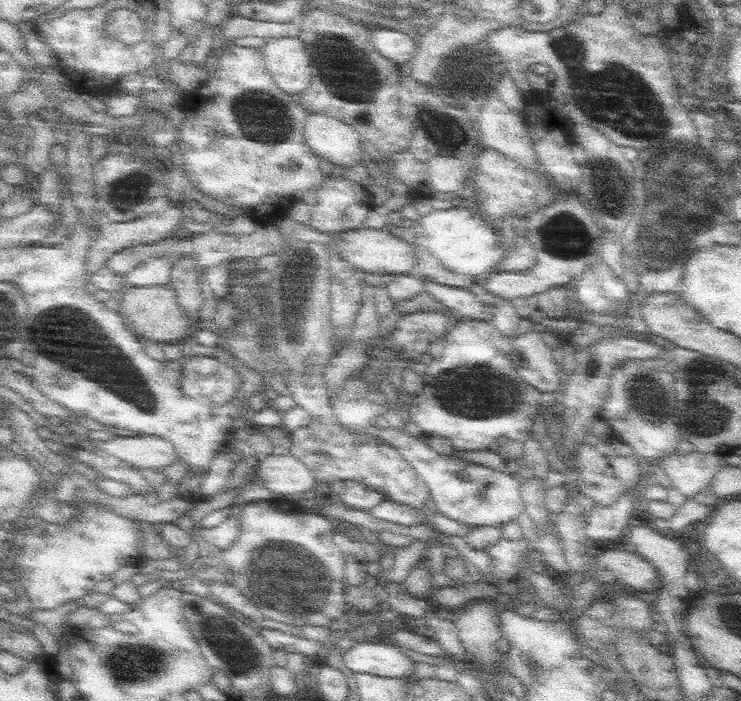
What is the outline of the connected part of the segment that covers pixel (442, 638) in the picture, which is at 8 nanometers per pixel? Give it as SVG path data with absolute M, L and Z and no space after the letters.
M434 608L426 617L423 624L430 627L434 637L439 641L441 648L450 656L464 656L466 648L462 645L456 622L440 618L437 608Z

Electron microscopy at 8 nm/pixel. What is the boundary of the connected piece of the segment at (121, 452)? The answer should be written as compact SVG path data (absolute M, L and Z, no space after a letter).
M118 436L108 441L92 440L97 447L130 463L137 469L164 470L178 458L176 449L160 436Z

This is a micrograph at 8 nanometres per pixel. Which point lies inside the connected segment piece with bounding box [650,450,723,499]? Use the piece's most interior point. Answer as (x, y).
(691, 474)

